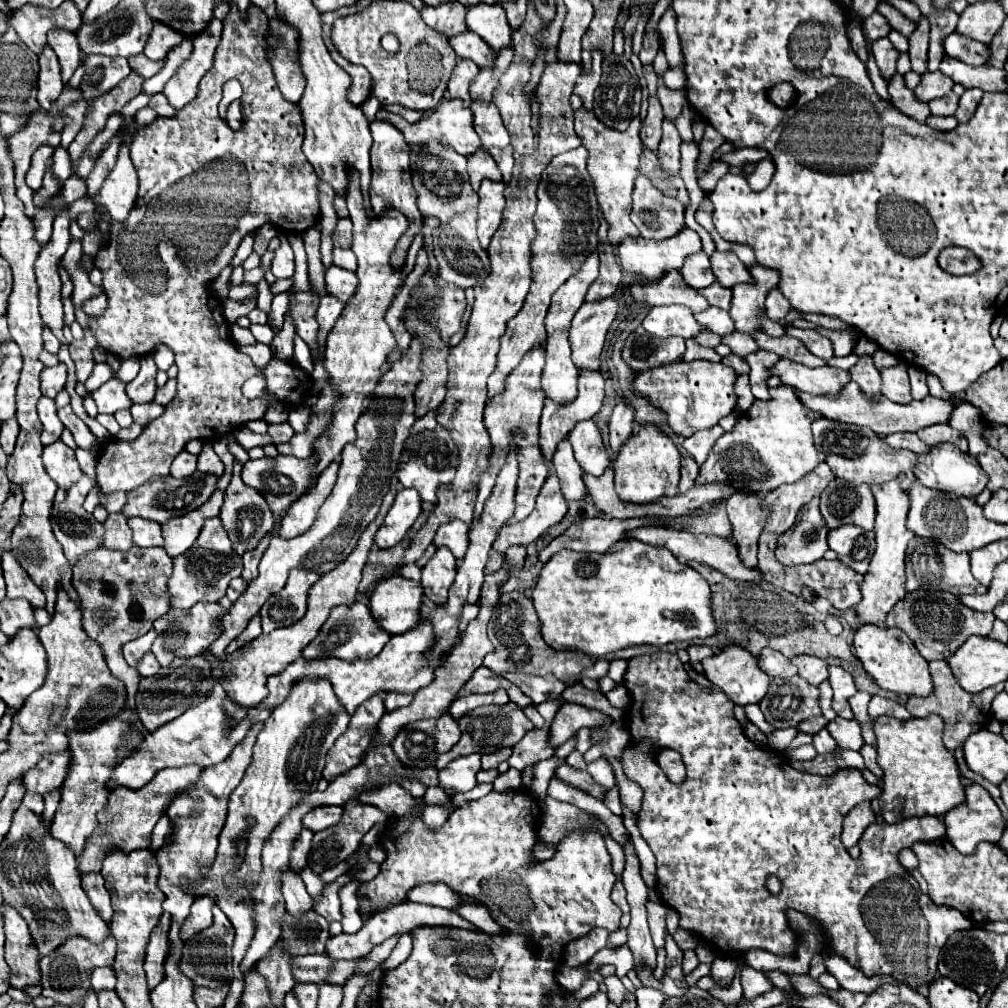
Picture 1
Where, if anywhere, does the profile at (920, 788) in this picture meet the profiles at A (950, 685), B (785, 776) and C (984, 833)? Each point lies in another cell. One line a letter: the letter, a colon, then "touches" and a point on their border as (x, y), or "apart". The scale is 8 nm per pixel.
A: touches (942, 730)
B: touches (912, 816)
C: touches (957, 805)

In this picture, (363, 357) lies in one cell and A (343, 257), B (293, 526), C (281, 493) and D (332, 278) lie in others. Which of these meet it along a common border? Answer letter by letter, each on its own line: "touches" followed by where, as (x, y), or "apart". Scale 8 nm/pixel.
A: touches (356, 258)
B: touches (321, 472)
C: touches (311, 470)
D: touches (355, 289)

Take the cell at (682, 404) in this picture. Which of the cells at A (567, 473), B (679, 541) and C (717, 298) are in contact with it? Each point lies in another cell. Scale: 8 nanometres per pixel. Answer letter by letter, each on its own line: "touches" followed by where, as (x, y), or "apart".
A: apart
B: apart
C: apart

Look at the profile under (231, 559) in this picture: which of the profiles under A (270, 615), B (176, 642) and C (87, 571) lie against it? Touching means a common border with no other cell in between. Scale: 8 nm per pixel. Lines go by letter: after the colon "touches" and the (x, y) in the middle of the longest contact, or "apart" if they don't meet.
A: apart
B: touches (195, 604)
C: touches (166, 584)

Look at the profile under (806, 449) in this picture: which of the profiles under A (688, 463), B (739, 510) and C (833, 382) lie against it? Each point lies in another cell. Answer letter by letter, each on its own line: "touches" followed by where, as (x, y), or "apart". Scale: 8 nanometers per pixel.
A: touches (697, 474)
B: touches (750, 491)
C: touches (791, 386)

